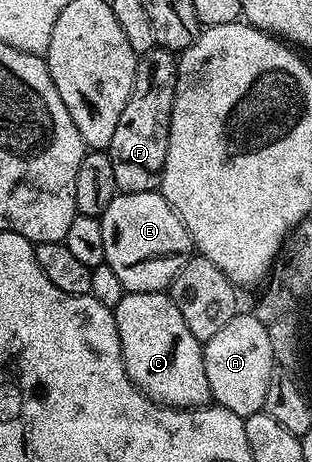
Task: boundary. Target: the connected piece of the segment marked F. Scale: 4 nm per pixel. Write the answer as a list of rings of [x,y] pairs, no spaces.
[[[155,47],[138,56],[131,99],[127,99],[123,115],[119,115],[119,124],[107,150],[111,171],[115,171],[115,183],[122,193],[152,193],[160,186],[167,159],[176,82],[177,57],[170,50]]]

